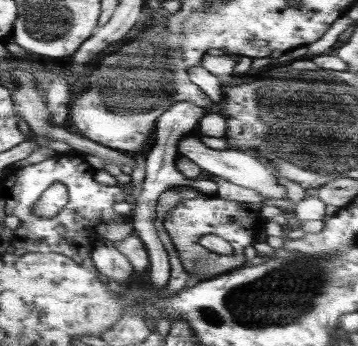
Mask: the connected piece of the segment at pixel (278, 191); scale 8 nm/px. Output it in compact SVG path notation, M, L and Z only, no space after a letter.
M196 133L189 134L187 137L178 141L177 149L179 156L188 158L192 163L196 164L200 169L208 171L211 176L221 177L228 182L233 182L246 188L252 188L260 193L260 195L276 200L278 198L287 198L286 189L278 183L276 176L272 175L265 164L258 157L250 155L241 150L226 149L215 151L208 148L199 140Z

